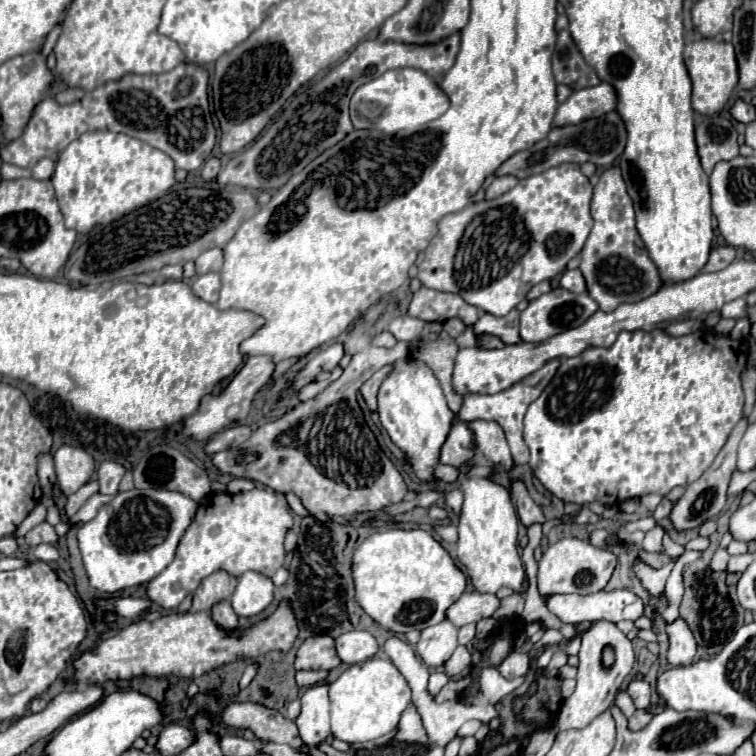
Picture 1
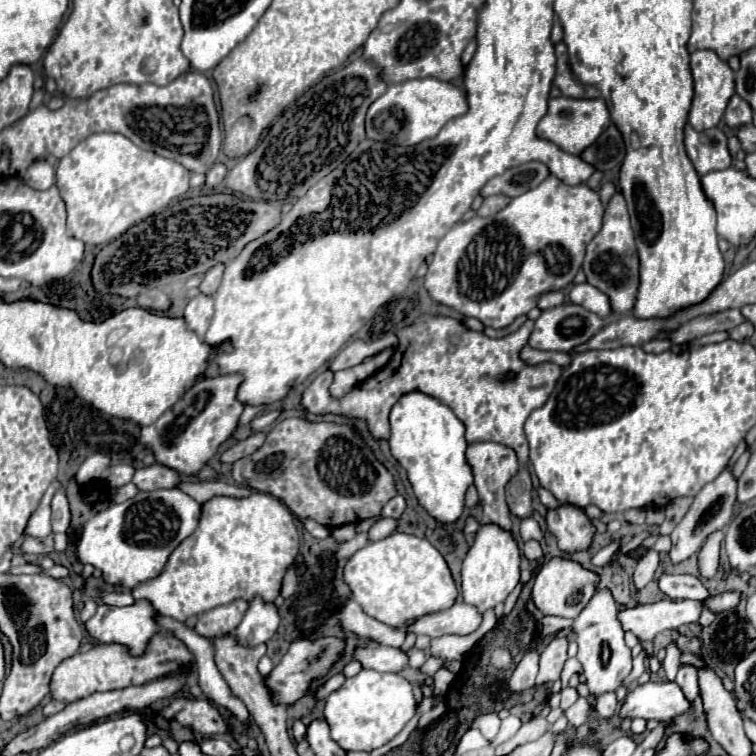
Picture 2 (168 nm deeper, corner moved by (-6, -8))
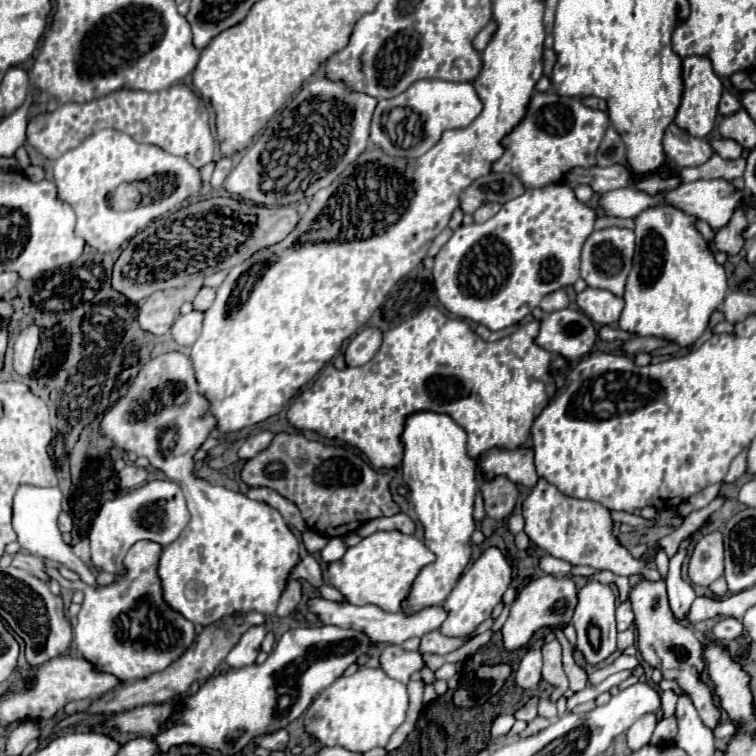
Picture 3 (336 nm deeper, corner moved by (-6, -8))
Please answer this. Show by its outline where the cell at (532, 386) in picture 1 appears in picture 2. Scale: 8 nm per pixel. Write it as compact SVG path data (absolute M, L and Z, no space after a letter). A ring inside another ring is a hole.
M422 314L412 324L396 332L398 346L394 348L394 354L386 366L356 384L342 398L330 396L328 388L334 374L330 370L324 370L304 390L302 406L312 414L338 414L364 420L376 440L388 440L388 414L392 406L406 392L418 390L446 404L464 422L468 444L498 442L512 448L520 464L528 464L528 440L524 434L524 422L532 410L540 408L548 400L562 372L562 368L554 362L528 366L520 358L520 350L526 346L526 338L532 328L534 322L526 320L510 336L494 340L484 332L466 328L462 320L440 314Z

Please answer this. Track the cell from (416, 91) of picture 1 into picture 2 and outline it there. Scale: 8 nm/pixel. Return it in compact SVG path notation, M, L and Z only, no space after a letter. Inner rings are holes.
M416 78L416 80L406 80L400 84L392 84L388 86L386 94L382 94L370 108L366 114L366 134L370 140L378 140L378 142L386 142L386 144L396 144L396 146L414 146L420 144L422 140L434 138L440 128L456 118L468 112L468 104L466 104L466 92L450 82L442 82L438 78Z

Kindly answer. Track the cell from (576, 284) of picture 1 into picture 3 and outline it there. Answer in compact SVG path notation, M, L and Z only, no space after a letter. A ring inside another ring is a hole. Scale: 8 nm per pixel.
M586 288L578 294L576 304L580 306L586 316L590 316L598 324L612 324L620 318L624 300L616 298L608 290L598 290L598 288Z

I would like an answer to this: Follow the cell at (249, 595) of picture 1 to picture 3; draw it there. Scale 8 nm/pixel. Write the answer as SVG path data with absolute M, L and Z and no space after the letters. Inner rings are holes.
M266 624L252 626L248 632L242 634L238 644L230 650L230 654L226 656L226 664L230 668L244 668L244 666L254 664L264 636L266 636Z

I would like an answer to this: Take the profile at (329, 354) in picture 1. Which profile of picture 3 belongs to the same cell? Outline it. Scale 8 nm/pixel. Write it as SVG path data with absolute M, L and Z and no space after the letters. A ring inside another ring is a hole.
M364 328L350 340L344 352L346 366L362 366L370 362L378 352L380 344L382 344L382 332L378 328Z

